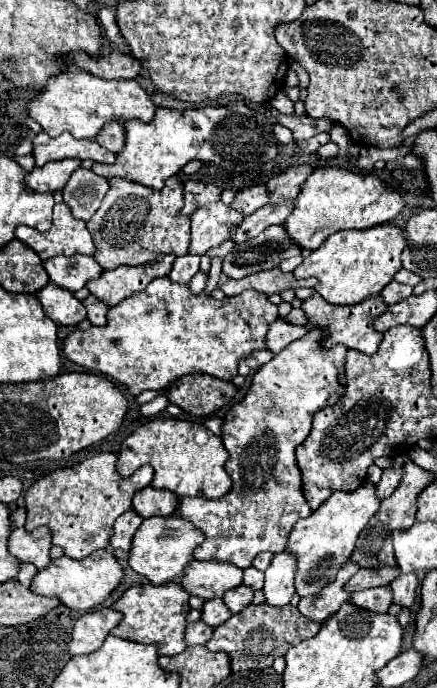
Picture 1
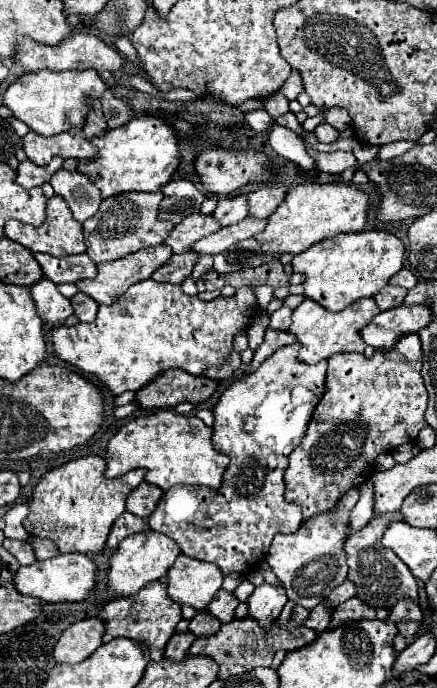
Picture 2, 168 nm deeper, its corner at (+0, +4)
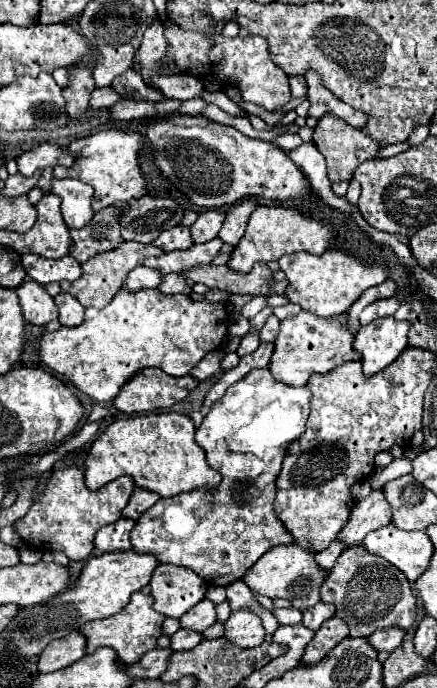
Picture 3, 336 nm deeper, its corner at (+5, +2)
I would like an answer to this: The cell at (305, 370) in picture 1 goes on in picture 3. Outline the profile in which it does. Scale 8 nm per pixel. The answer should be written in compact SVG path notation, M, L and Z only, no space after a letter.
M269 368L253 370L241 382L233 384L225 396L213 404L213 410L203 418L201 426L195 430L195 442L205 450L207 462L223 478L219 486L211 492L209 488L183 492L171 498L161 498L153 508L137 520L131 532L131 544L137 554L153 554L161 564L175 564L193 570L207 584L227 586L241 580L243 574L273 546L293 544L293 536L285 530L281 520L273 512L275 500L275 480L281 470L287 446L305 432L305 422L309 416L311 392L307 386L293 388L275 382Z

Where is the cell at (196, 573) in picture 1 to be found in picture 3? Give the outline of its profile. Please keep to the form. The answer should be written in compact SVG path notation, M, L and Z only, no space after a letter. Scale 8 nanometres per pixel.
M159 564L153 570L149 588L155 600L153 608L171 618L183 616L201 602L207 592L205 580L201 580L195 572L171 564Z

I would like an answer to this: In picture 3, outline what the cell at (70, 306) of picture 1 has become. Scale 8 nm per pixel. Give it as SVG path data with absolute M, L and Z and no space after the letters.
M25 280L15 292L19 296L25 322L35 324L35 326L45 326L47 322L57 320L57 306L41 284L33 280L29 282Z

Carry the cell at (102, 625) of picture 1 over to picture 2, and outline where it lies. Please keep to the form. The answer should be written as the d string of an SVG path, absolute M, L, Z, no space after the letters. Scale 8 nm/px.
M96 616L76 620L62 632L58 644L54 646L54 660L68 664L82 662L102 644L104 630L106 624Z

